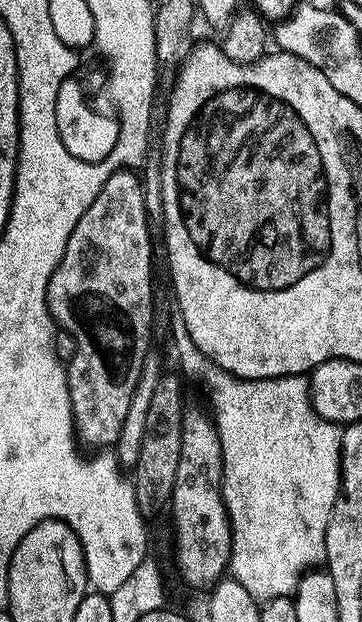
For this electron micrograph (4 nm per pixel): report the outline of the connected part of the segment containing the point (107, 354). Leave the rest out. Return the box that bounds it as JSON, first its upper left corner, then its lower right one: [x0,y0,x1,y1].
[47,169,152,449]

